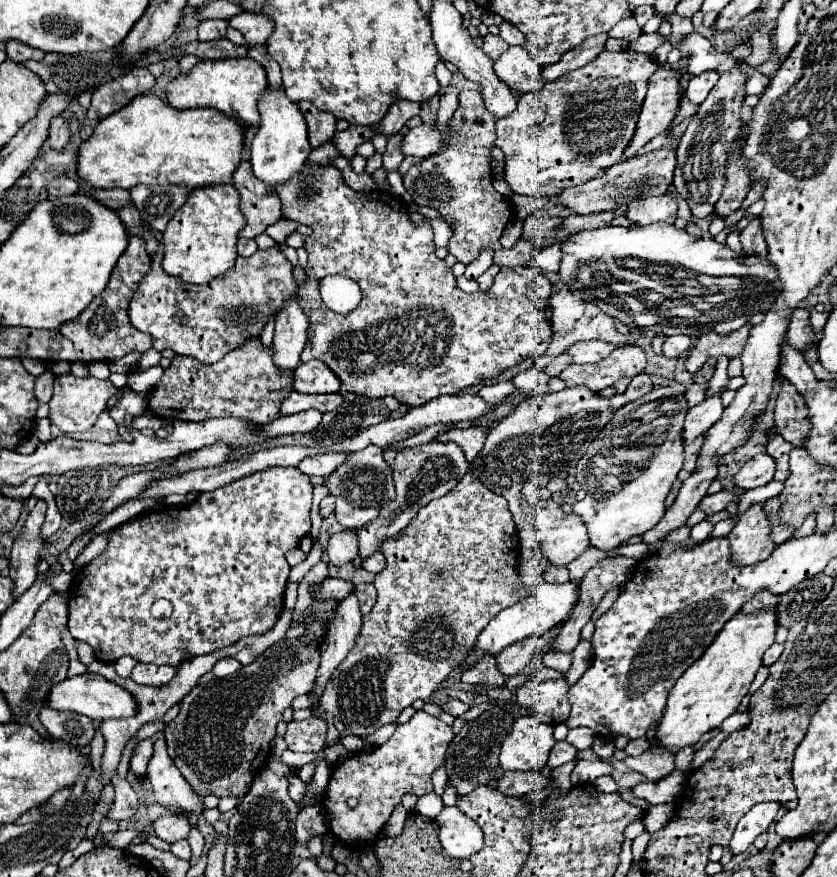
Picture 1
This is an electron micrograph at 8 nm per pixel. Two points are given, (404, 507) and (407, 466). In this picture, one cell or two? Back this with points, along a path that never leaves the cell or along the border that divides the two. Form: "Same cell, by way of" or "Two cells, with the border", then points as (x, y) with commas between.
Same cell, by way of (402, 498), (406, 477)

